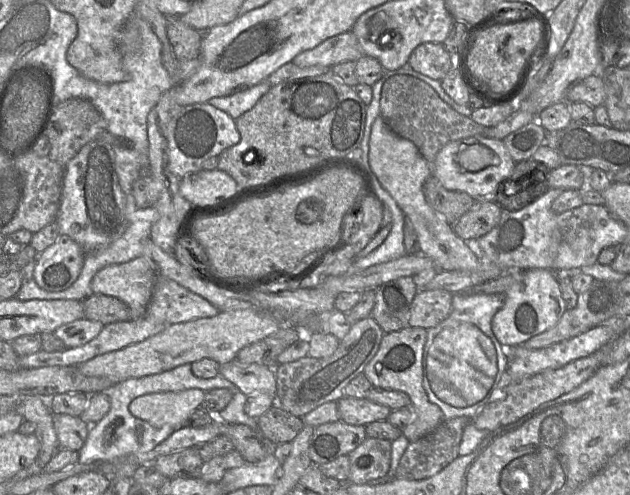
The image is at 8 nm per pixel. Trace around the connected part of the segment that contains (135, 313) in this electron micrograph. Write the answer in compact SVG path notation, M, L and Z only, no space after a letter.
M142 255L99 270L91 281L91 293L118 298L129 307L131 319L138 319L147 311L157 276L157 269Z

